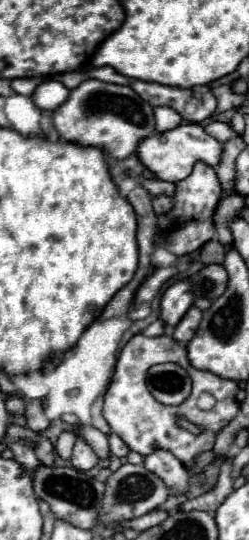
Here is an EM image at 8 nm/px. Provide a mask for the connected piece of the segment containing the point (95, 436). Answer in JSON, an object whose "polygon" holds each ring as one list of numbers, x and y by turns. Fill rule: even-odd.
{"polygon":[[79,427,77,433,93,447,93,451,95,451,101,459,109,459,109,457,111,457,109,439,107,439,107,435,103,435,99,429,95,429,95,427]]}

